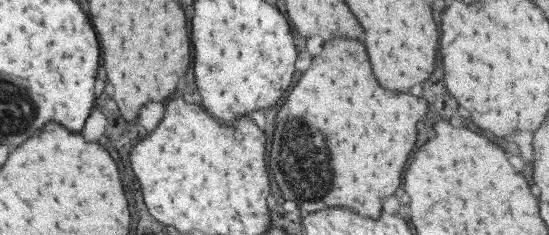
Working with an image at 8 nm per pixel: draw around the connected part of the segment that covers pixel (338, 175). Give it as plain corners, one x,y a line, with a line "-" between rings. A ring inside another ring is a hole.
333,39
325,43
323,53
315,57
277,113
269,161
271,176
277,179
286,201
297,203
309,213
327,207
346,207
364,217
377,219
381,215
383,199
393,195
401,185
403,167
417,141
417,123
425,113
425,99
409,93
391,93
377,83
363,43

